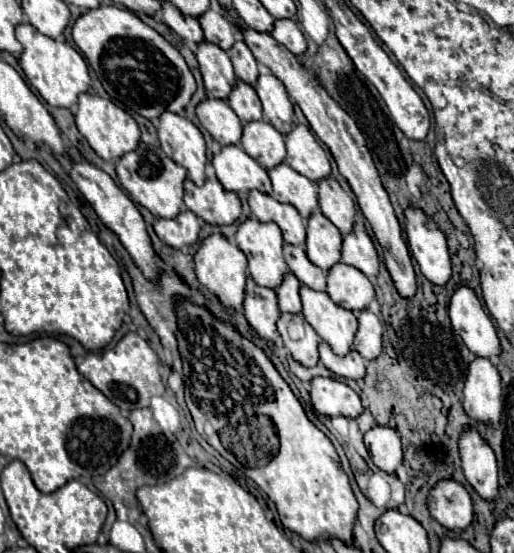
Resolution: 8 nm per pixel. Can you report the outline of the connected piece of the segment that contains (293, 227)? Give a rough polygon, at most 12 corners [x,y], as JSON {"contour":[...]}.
{"contour":[[248,194],[252,216],[280,226],[284,242],[304,246],[306,222],[290,204]]}

